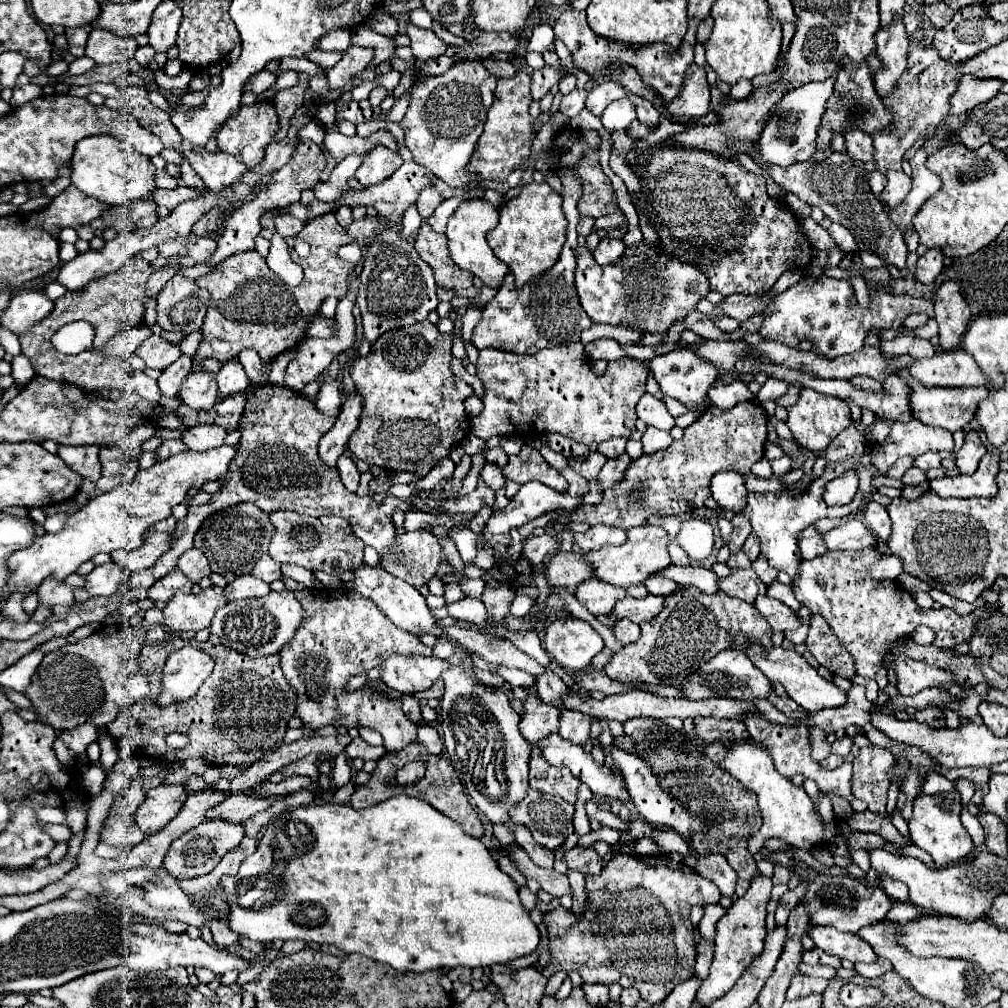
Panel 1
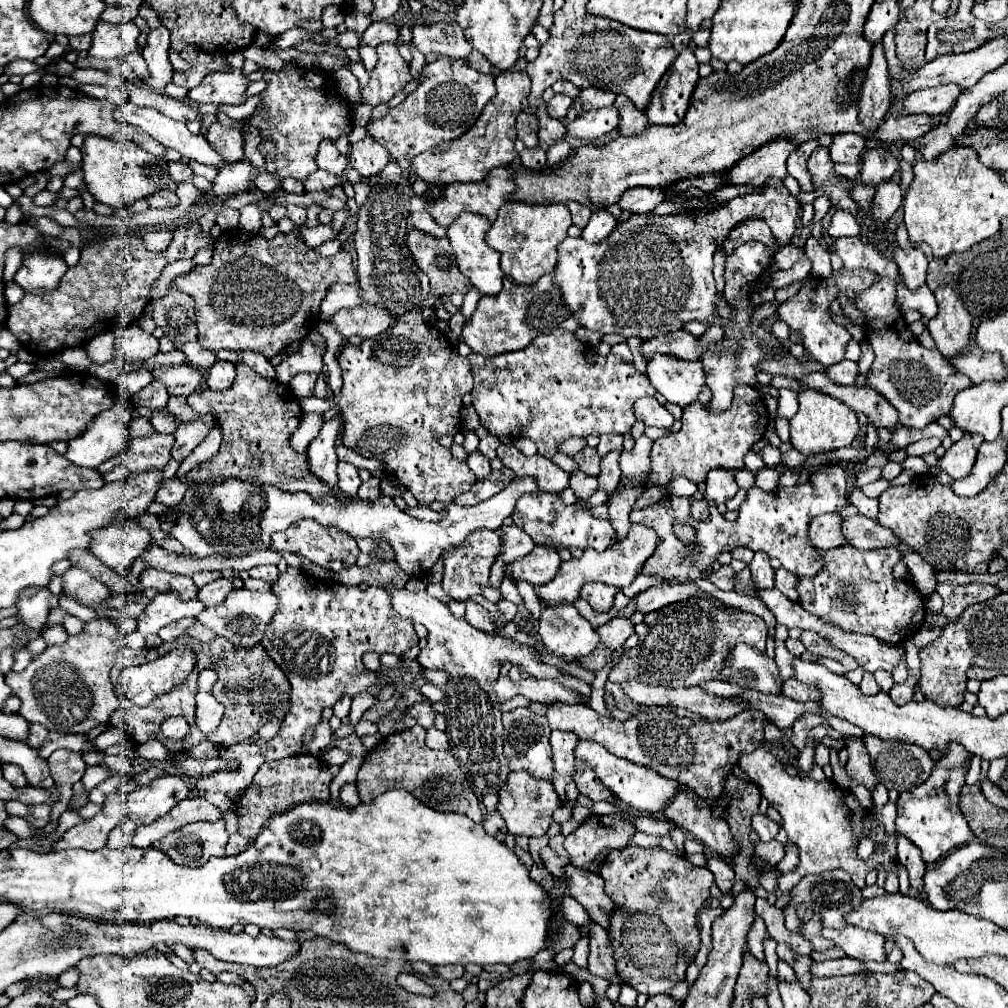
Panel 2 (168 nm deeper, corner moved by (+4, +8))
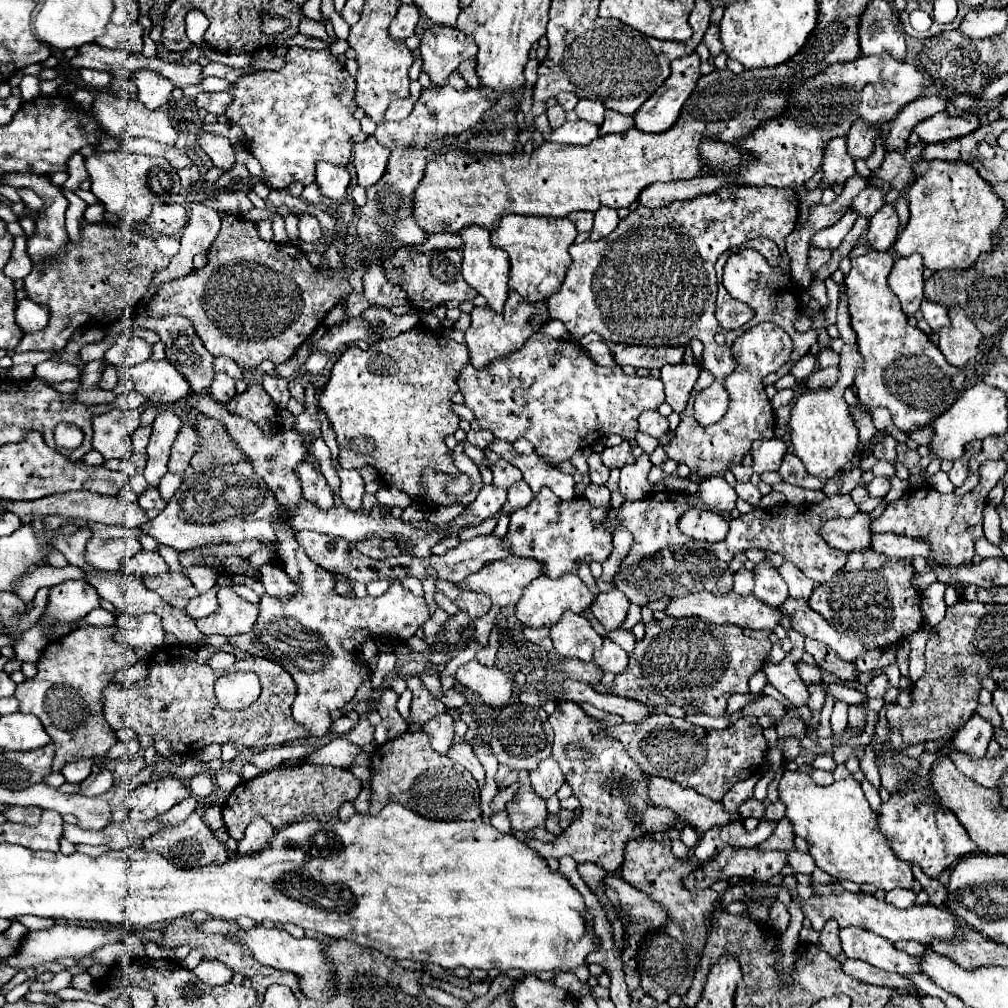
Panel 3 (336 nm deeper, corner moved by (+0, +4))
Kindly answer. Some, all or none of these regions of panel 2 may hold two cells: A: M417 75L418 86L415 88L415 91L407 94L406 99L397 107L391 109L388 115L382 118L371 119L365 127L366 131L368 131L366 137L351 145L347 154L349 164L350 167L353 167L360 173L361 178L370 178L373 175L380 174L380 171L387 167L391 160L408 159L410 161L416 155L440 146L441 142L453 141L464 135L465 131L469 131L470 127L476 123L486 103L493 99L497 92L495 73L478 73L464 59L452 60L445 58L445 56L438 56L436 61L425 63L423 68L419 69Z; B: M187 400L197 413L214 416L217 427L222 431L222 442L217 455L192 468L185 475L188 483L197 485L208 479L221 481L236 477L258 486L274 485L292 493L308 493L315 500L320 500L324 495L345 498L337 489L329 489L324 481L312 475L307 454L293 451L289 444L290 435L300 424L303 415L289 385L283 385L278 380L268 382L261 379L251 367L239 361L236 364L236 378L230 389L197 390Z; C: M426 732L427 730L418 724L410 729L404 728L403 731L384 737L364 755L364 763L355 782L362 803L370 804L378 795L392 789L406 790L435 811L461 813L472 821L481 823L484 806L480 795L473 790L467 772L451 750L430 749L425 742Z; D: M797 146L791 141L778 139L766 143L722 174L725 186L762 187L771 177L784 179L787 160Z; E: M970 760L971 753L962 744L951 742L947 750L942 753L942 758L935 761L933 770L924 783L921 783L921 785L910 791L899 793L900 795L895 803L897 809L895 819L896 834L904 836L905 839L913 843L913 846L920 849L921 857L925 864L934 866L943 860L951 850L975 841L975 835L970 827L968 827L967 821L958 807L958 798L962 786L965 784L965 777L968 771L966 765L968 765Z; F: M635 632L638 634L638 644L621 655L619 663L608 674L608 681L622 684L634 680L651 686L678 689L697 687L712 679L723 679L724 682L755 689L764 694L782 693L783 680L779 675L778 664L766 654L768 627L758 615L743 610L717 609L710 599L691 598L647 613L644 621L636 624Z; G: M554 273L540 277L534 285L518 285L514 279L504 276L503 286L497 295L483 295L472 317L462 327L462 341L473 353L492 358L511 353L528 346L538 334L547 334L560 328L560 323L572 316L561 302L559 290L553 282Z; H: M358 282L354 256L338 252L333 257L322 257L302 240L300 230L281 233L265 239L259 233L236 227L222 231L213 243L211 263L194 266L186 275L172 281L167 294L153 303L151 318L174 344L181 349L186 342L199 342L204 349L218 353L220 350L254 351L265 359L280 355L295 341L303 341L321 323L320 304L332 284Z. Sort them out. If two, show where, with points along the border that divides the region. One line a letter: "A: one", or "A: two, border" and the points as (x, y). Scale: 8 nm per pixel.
A: two, border (368, 134), (384, 148), (392, 159)
B: one
C: one
D: one
E: one
F: two, border (765, 652), (740, 642), (724, 664), (722, 678)
G: one
H: two, border (171, 286), (174, 285), (181, 290), (194, 304), (197, 341)

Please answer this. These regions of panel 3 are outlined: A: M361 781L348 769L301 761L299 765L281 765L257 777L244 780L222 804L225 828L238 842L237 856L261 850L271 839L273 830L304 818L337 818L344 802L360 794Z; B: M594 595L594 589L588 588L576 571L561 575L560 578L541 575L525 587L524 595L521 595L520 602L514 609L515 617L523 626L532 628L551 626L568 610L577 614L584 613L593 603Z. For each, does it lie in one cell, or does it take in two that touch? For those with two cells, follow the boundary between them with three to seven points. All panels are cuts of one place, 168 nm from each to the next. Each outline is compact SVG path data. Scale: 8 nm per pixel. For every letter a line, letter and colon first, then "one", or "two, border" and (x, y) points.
A: two, border (273, 829), (262, 817), (257, 816), (247, 826), (242, 838), (237, 841)
B: one

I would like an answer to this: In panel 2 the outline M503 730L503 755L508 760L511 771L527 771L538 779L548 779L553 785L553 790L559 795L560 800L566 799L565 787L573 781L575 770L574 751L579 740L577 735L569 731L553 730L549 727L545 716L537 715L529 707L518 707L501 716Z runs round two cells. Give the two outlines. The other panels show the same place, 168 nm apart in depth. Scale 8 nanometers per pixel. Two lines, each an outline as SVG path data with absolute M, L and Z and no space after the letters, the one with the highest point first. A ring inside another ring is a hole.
M518 707L501 716L503 730L503 755L508 760L511 771L527 771L538 779L550 780L553 772L552 749L549 737L551 729L545 716L537 715L529 707Z
M552 730L549 737L552 749L553 772L550 783L553 790L559 795L560 800L566 799L565 787L573 781L575 770L574 751L579 740L577 735L569 731Z

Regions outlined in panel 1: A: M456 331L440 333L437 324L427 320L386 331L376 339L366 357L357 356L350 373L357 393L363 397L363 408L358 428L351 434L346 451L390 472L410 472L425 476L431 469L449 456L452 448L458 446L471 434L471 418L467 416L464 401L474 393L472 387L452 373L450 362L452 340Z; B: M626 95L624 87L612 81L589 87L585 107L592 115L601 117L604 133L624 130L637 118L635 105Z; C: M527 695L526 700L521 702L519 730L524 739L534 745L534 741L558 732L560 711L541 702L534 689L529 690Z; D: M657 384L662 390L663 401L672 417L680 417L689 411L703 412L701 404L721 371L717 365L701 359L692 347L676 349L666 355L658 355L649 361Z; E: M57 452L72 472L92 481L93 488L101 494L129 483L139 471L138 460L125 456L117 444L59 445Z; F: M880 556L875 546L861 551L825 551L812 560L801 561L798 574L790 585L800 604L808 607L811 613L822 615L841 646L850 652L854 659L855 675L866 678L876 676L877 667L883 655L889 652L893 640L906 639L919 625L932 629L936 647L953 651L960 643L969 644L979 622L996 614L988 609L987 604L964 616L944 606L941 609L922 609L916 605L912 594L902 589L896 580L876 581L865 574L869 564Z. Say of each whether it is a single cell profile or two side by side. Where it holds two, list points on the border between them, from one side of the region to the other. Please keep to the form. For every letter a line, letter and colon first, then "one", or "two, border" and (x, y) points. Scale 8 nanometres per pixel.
A: one
B: two, border (625, 96), (613, 100), (603, 110), (601, 116)
C: one
D: two, border (664, 394), (677, 399), (689, 410)
E: two, border (101, 446), (98, 451), (100, 473), (93, 482)
F: one

